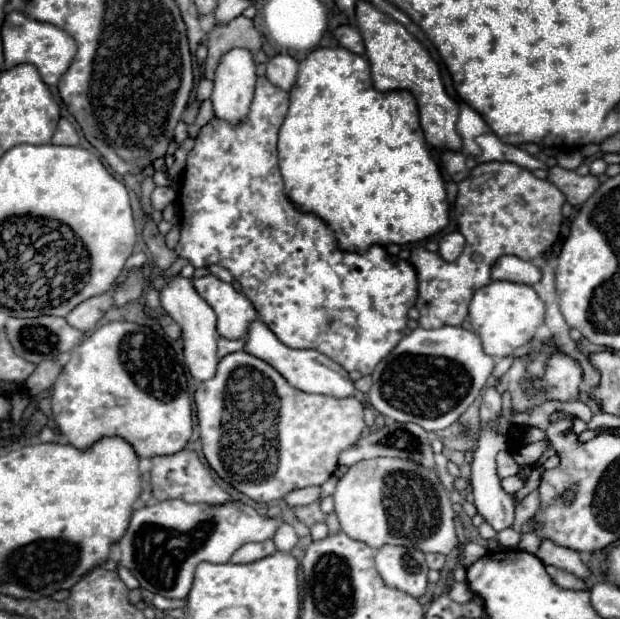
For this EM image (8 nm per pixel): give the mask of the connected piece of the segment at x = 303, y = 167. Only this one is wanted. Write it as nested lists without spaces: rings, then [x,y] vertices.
[[[317,48],[313,50],[305,60],[301,60],[299,64],[299,74],[297,74],[297,82],[289,92],[289,100],[291,106],[287,110],[285,122],[279,130],[279,168],[281,168],[281,176],[285,180],[285,194],[307,214],[319,216],[329,230],[333,232],[337,244],[341,250],[349,250],[349,252],[365,252],[369,250],[373,244],[411,244],[411,242],[419,242],[425,240],[433,234],[437,234],[439,230],[443,230],[449,222],[449,204],[445,202],[447,194],[445,194],[445,184],[443,178],[439,174],[437,164],[433,162],[433,158],[429,156],[429,150],[425,146],[423,140],[423,130],[419,126],[419,110],[417,110],[417,102],[411,96],[411,92],[377,92],[371,84],[371,72],[369,72],[369,62],[367,58],[353,54],[345,48]]]

